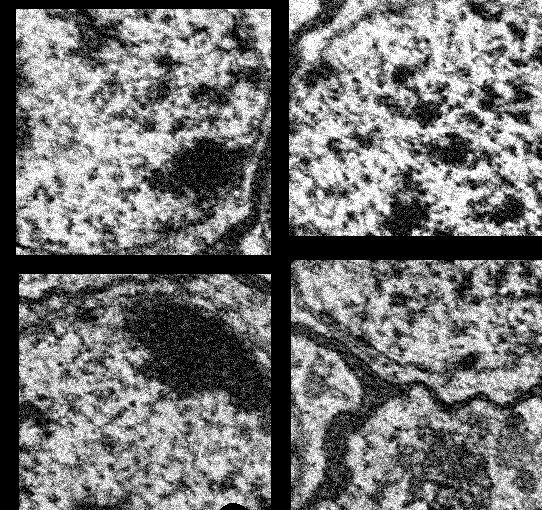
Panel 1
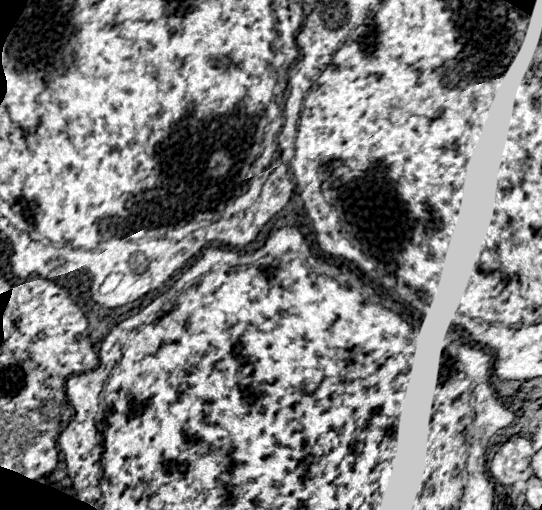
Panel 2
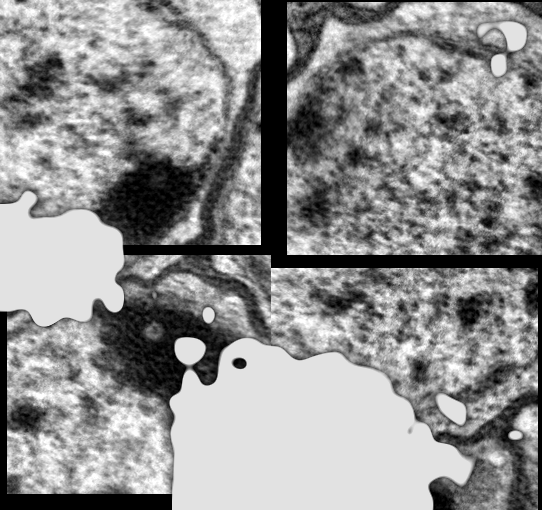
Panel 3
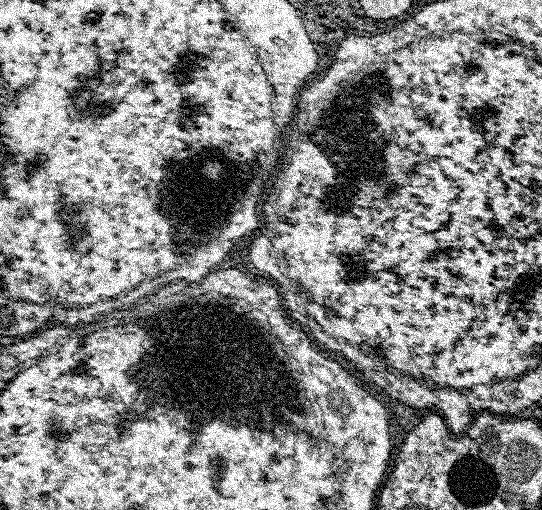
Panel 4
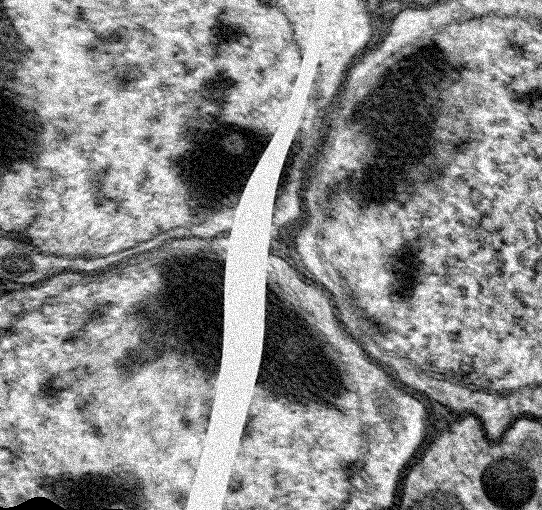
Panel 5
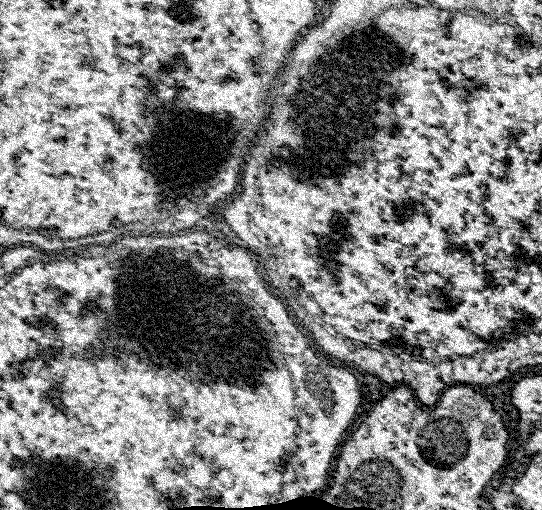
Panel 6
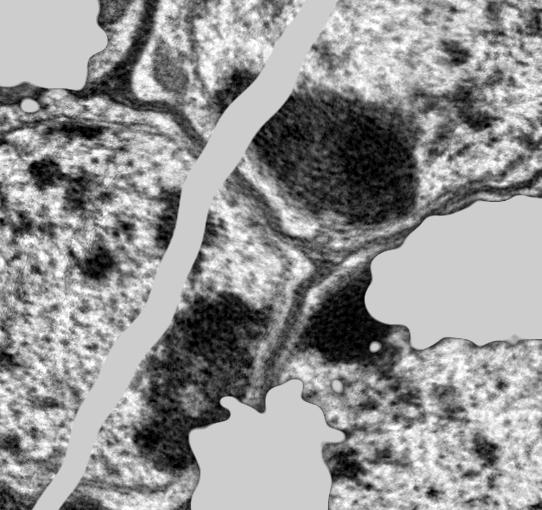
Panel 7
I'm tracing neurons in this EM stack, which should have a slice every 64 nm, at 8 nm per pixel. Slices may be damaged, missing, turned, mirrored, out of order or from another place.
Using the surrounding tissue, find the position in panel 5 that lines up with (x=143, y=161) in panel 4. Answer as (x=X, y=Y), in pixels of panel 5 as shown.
(x=168, y=131)

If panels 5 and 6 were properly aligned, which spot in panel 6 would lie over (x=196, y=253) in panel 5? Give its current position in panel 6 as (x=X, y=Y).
(x=153, y=254)

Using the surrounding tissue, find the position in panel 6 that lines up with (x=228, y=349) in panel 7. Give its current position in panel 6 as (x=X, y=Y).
(x=311, y=135)

